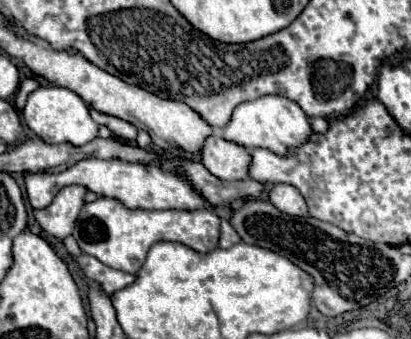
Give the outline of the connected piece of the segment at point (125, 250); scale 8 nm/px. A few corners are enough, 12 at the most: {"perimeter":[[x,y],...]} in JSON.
{"perimeter":[[99,197],[73,237],[83,253],[135,275],[157,241],[199,253],[219,243],[219,217],[133,209]]}

